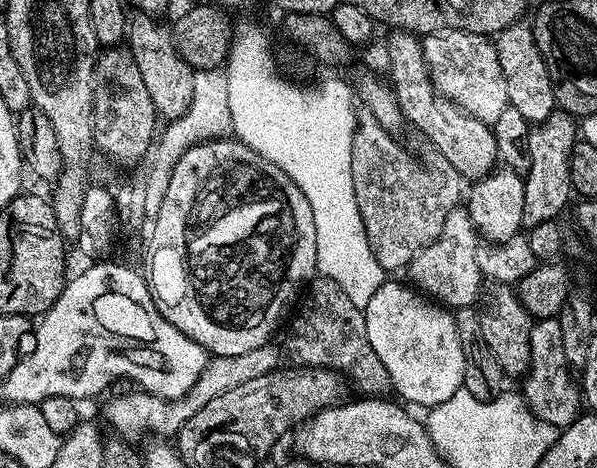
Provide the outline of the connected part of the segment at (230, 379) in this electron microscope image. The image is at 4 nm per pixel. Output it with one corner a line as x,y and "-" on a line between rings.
268,344
258,346
249,352
239,356
212,357
203,374
194,382
194,386
183,398
168,400
158,398
156,394
148,394
142,388
132,389
132,394
119,394
107,406
107,422
112,426
116,435
122,436
127,440
139,438
142,434
147,436
167,436
174,435
188,422
188,420
199,411
213,396
225,392
229,388
235,388
237,384
243,384
245,380
252,379
253,376
268,374
270,370
276,369
274,345

